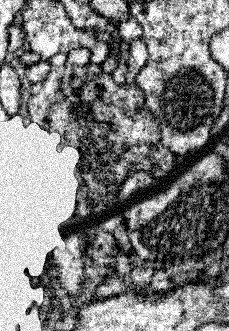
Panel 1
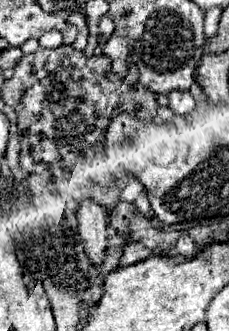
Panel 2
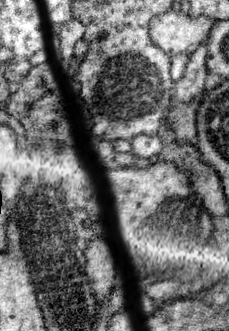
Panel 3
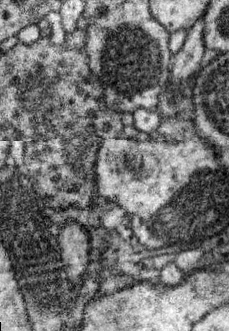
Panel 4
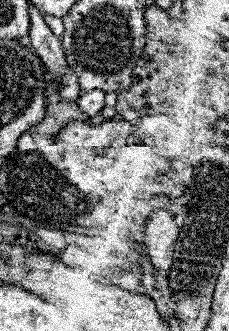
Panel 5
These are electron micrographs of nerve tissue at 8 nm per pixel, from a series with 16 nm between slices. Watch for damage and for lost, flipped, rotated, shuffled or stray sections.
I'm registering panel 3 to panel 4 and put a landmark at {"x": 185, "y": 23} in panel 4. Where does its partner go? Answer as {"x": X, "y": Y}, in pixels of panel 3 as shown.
{"x": 187, "y": 49}

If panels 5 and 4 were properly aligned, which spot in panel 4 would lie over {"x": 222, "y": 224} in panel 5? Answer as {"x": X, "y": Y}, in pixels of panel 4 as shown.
{"x": 11, "y": 235}

